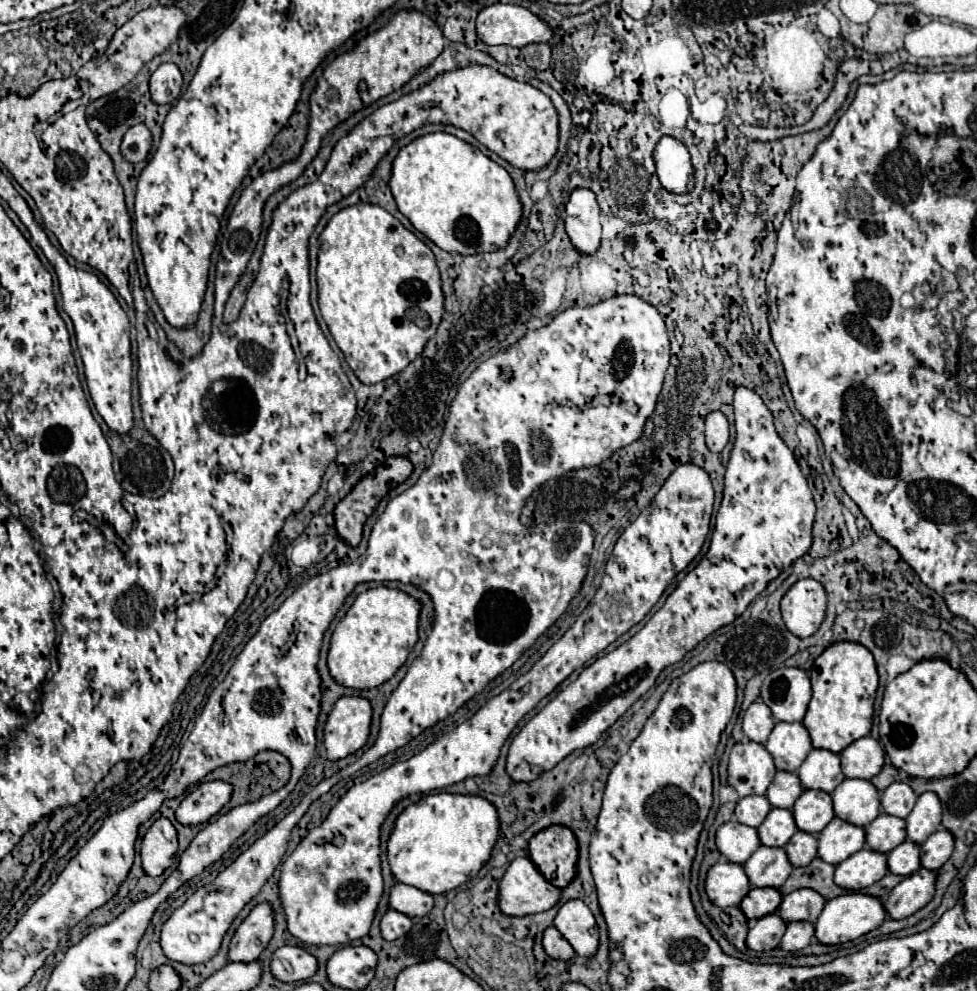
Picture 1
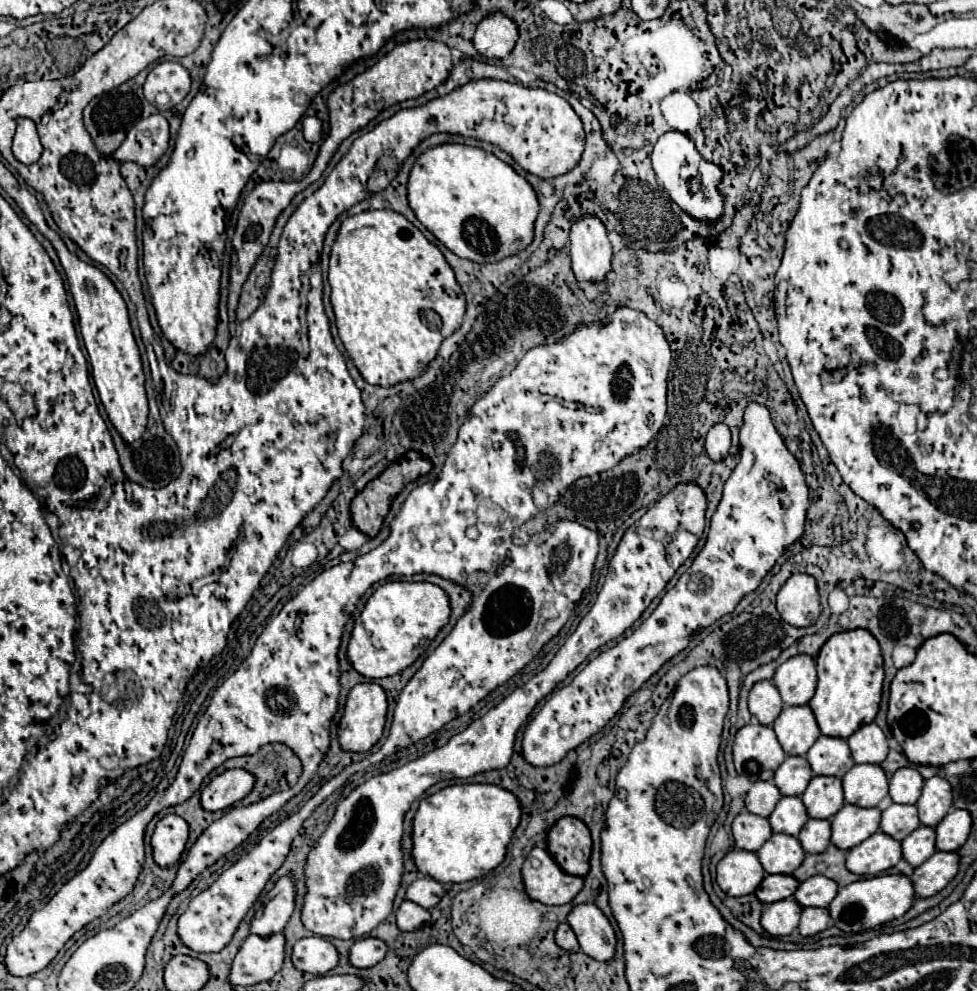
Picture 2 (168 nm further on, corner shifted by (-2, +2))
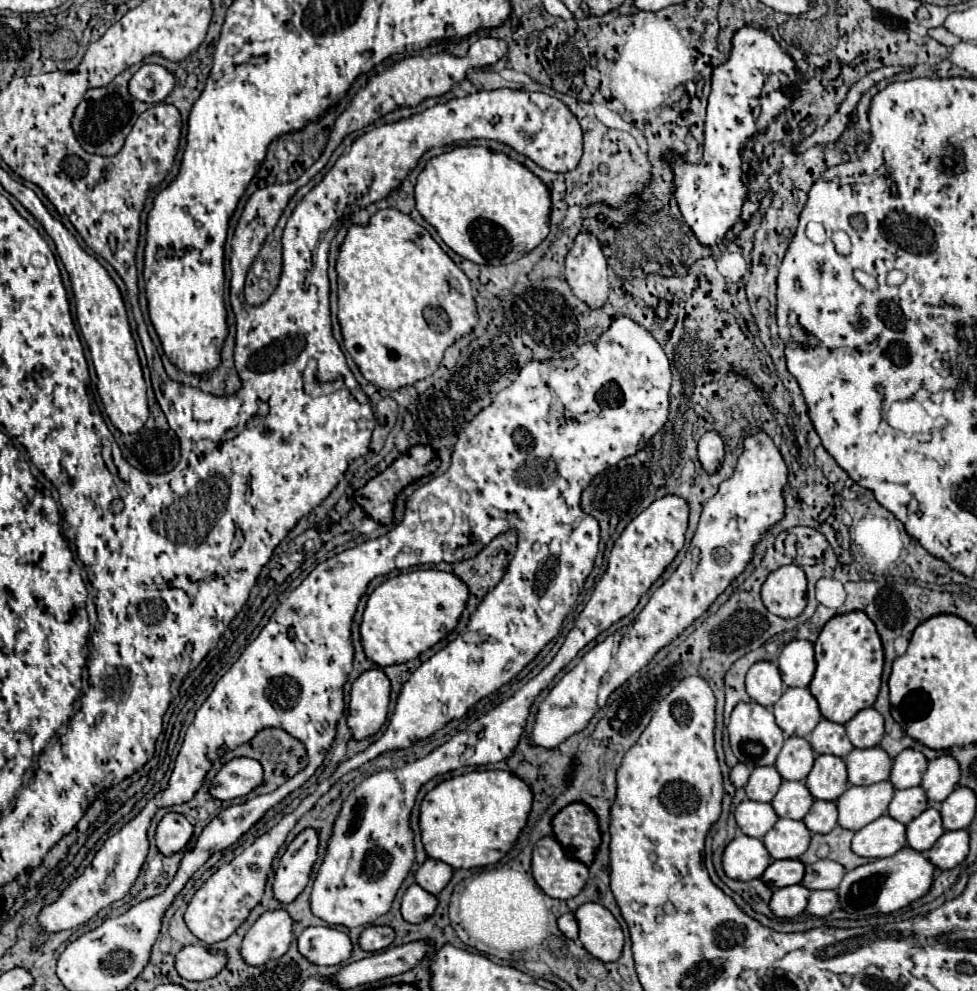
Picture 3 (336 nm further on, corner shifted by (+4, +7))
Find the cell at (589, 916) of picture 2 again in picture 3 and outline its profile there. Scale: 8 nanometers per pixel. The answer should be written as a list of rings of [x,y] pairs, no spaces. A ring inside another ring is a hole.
[[[585,903],[575,911],[579,923],[579,941],[601,961],[617,961],[623,953],[625,935],[619,921],[599,903]]]

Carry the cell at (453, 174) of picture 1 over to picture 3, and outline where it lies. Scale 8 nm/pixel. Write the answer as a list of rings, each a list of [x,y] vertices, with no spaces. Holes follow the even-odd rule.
[[[457,147],[433,157],[415,185],[417,209],[463,259],[507,265],[533,251],[549,235],[549,187],[519,161],[487,147]]]

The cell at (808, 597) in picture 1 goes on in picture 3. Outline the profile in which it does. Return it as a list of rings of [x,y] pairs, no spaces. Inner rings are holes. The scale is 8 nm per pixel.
[[[785,565],[777,571],[771,571],[761,585],[761,599],[769,613],[791,619],[797,617],[805,605],[807,593],[807,579],[803,569],[797,565]]]

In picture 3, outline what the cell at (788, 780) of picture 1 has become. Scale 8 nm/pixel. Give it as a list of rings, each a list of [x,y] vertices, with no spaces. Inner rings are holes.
[[[789,737],[777,757],[777,771],[787,781],[805,781],[811,767],[813,767],[815,755],[811,749],[811,743],[803,737]]]

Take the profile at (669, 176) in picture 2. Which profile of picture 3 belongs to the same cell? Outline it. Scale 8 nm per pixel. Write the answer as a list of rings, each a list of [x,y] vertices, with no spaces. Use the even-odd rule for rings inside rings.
[[[743,25],[741,29],[735,31],[729,59],[713,69],[711,95],[708,97],[705,118],[705,126],[711,128],[704,130],[703,161],[699,165],[675,163],[675,153],[671,153],[671,169],[675,173],[675,183],[677,183],[675,197],[685,223],[691,227],[691,231],[695,233],[701,245],[717,247],[723,241],[725,233],[739,221],[741,207],[747,201],[747,187],[741,181],[741,149],[753,135],[765,133],[767,125],[789,107],[795,95],[793,85],[799,81],[801,75],[797,75],[797,67],[793,59],[781,49],[781,45],[773,39],[773,35],[767,29]]]

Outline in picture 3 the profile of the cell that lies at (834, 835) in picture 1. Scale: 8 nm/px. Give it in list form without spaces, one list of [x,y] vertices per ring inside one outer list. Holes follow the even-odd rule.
[[[889,781],[873,783],[873,787],[847,787],[847,791],[837,799],[839,825],[859,831],[887,813],[893,795],[895,787]]]

